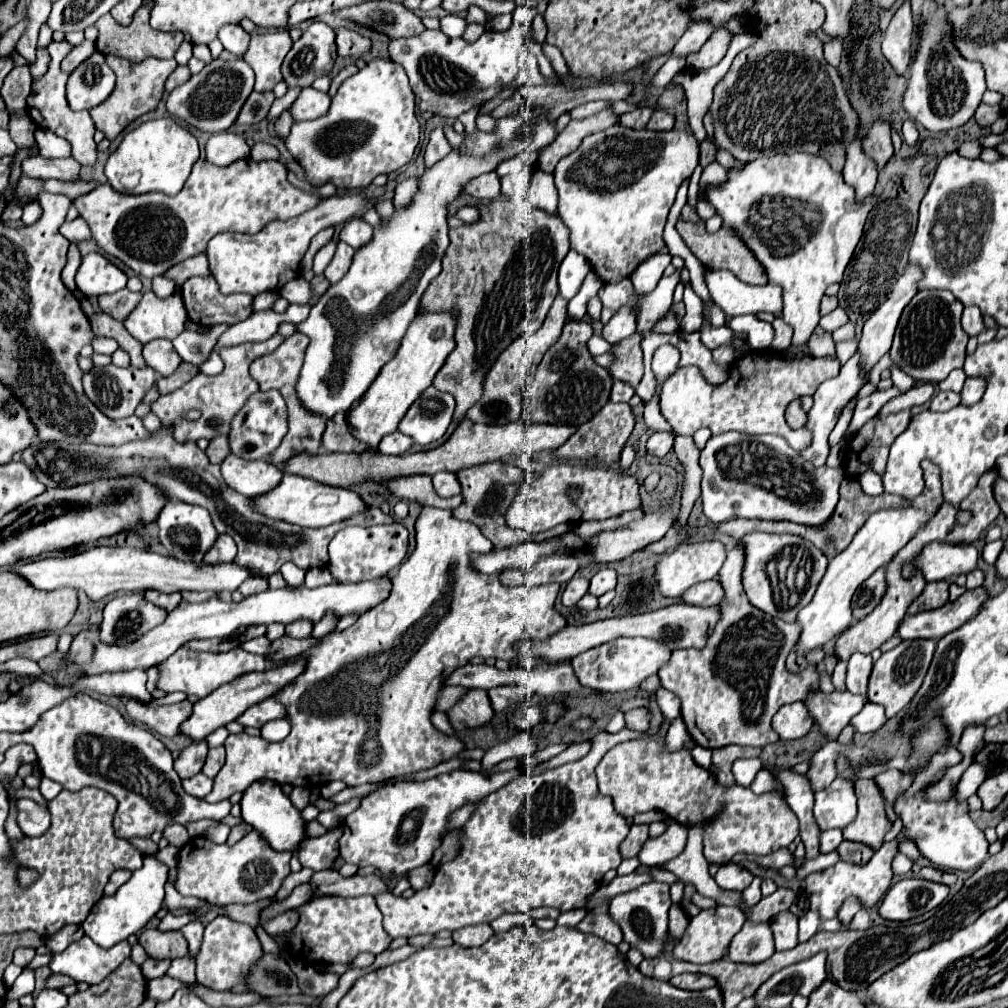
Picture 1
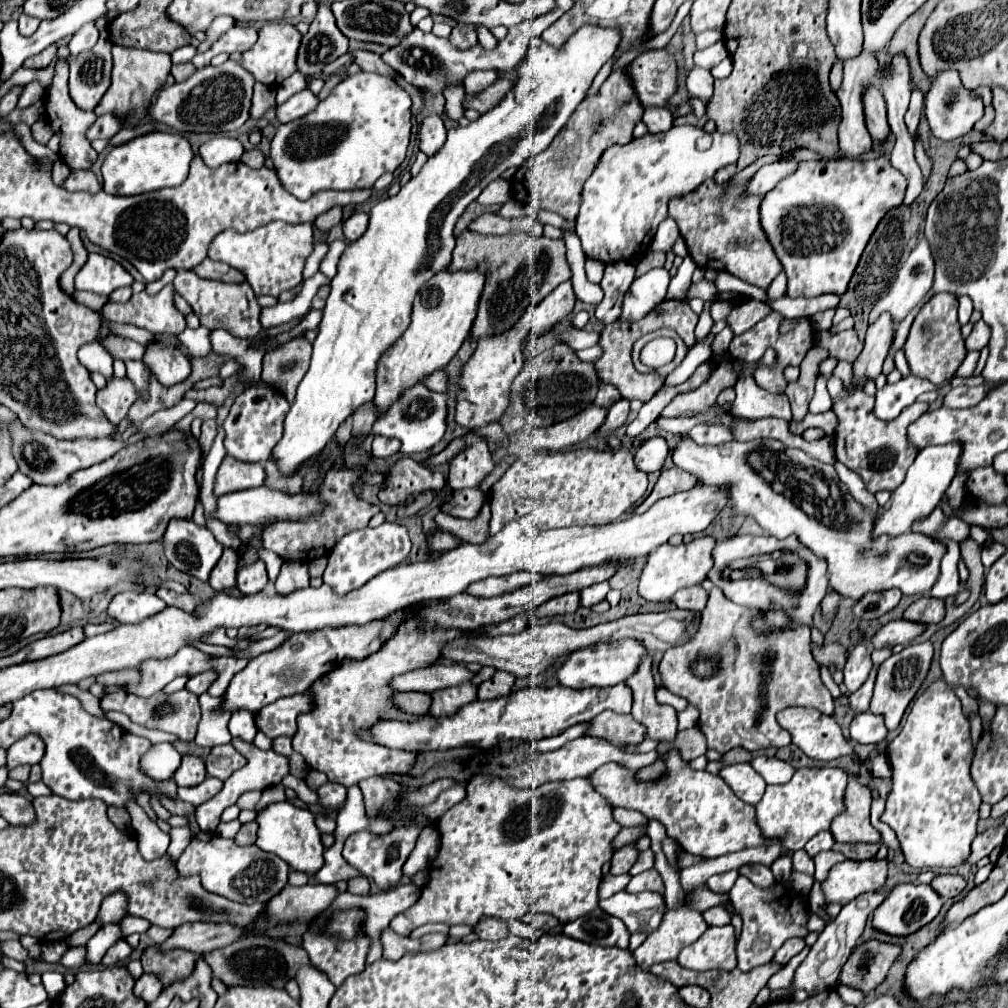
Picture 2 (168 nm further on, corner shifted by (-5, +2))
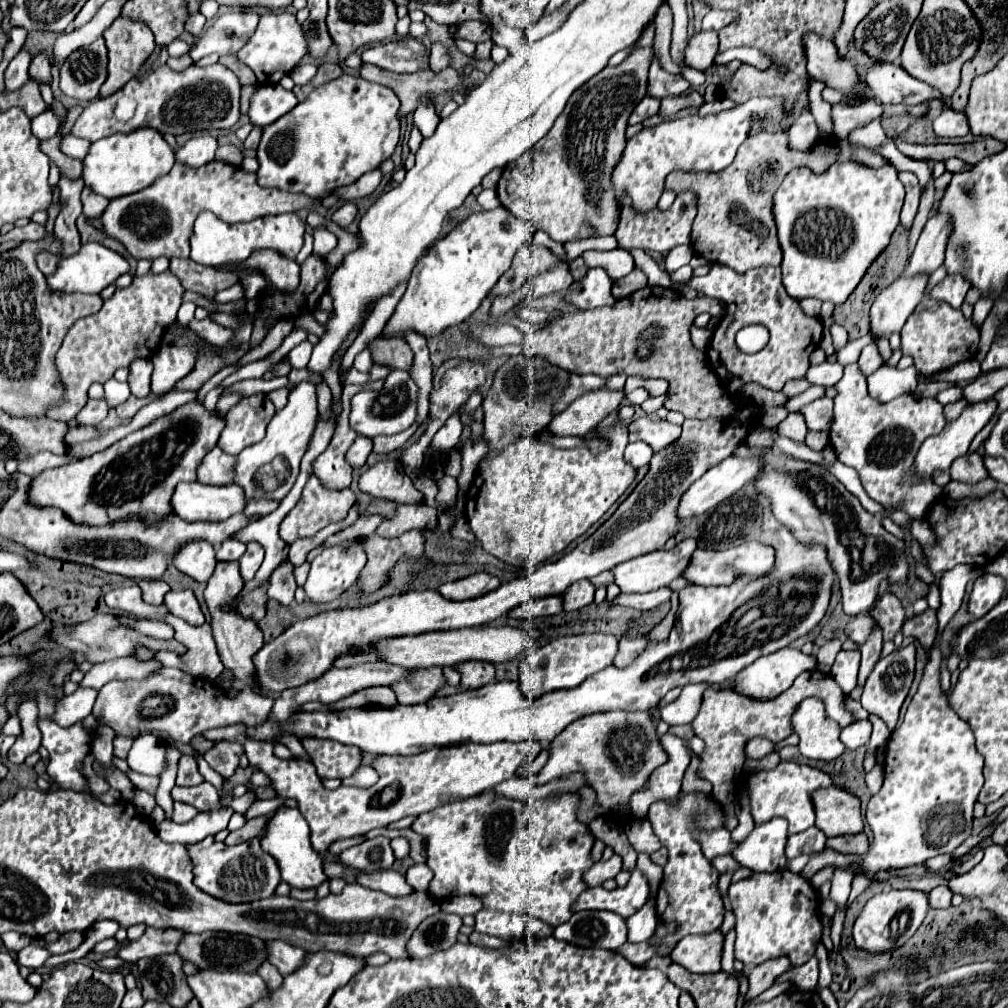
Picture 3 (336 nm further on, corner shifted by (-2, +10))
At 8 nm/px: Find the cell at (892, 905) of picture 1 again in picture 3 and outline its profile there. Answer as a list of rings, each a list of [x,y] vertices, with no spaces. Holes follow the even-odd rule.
[[[893,889],[889,893],[879,893],[867,901],[861,915],[855,921],[853,927],[853,939],[859,949],[881,953],[901,947],[905,941],[909,941],[915,931],[921,927],[925,915],[929,911],[929,897],[925,891],[917,889]]]

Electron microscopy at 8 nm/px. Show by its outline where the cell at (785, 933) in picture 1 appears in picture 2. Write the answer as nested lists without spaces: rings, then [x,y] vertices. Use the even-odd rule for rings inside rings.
[[[788,939],[786,945],[774,955],[772,961],[778,963],[780,967],[784,967],[784,965],[788,965],[788,961],[790,961],[794,955],[798,955],[802,949],[804,949],[804,941],[800,941],[800,939]]]

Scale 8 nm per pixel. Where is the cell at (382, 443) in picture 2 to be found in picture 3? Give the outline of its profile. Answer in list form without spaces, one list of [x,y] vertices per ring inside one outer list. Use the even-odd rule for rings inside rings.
[[[359,435],[359,437],[355,439],[355,443],[351,445],[349,453],[347,453],[347,459],[351,461],[353,469],[363,467],[363,463],[367,461],[367,455],[369,455],[371,451],[373,451],[373,439]]]

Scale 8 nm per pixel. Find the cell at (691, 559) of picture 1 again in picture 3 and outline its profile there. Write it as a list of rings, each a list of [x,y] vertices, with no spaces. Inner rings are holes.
[[[687,537],[681,543],[677,543],[673,549],[657,549],[653,553],[645,553],[641,557],[629,559],[613,569],[615,585],[619,585],[619,589],[623,593],[649,593],[659,587],[665,587],[673,579],[677,579],[685,573],[685,569],[691,565],[691,557],[693,557],[695,549],[697,549],[697,541],[693,537]]]

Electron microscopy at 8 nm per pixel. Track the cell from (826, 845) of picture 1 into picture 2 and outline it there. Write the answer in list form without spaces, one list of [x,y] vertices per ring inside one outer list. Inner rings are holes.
[[[822,831],[822,833],[814,835],[814,837],[804,845],[804,851],[806,851],[810,857],[814,857],[814,855],[816,855],[816,853],[820,853],[820,851],[832,849],[832,845],[834,845],[832,835],[830,835],[828,831]]]

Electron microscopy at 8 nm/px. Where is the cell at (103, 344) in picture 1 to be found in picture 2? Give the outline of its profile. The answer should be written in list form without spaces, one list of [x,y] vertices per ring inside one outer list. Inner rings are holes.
[[[118,335],[106,337],[102,341],[102,345],[110,351],[110,355],[114,359],[122,359],[122,361],[142,359],[144,353],[146,353],[146,345],[140,345],[136,341],[130,341],[130,339],[124,339],[124,337],[118,337]]]

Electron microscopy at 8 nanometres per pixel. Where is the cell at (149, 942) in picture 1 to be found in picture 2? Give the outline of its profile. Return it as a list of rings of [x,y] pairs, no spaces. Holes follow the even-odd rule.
[[[150,947],[142,955],[144,973],[154,973],[162,981],[162,987],[170,985],[170,981],[182,981],[182,977],[190,977],[194,971],[194,953],[186,953],[184,949],[158,953],[156,947]]]

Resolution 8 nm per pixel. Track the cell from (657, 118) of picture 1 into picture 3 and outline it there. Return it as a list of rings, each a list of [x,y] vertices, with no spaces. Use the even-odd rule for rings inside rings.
[[[645,97],[645,99],[635,107],[635,111],[631,113],[629,125],[643,123],[645,119],[649,119],[649,117],[653,117],[653,115],[657,115],[657,113],[659,113],[659,99],[655,99],[655,97]]]

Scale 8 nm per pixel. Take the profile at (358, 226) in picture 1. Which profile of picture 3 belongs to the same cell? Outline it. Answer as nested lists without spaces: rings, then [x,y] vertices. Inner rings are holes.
[[[343,203],[335,213],[333,213],[333,221],[339,225],[339,227],[347,227],[357,215],[357,207],[353,203]]]

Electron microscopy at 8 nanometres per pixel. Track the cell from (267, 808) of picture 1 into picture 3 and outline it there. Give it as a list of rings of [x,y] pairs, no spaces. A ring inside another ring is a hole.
[[[283,805],[275,811],[275,815],[269,819],[269,823],[265,827],[265,835],[261,837],[261,849],[275,857],[275,861],[281,869],[281,877],[293,887],[299,887],[299,889],[319,887],[327,879],[323,873],[323,865],[321,865],[323,857],[321,857],[321,853],[317,853],[311,847],[309,825],[297,807]]]

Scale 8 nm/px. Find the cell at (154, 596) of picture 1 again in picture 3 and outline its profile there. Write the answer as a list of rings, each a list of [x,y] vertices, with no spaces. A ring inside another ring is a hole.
[[[191,589],[169,591],[165,595],[165,605],[171,609],[171,613],[175,617],[181,617],[191,625],[203,625],[205,623],[199,601],[197,601],[197,597],[195,597],[195,593]]]

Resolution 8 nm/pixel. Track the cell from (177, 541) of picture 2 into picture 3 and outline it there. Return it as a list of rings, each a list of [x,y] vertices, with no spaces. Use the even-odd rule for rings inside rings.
[[[195,539],[195,541],[187,541],[185,545],[181,545],[171,563],[185,575],[189,575],[195,581],[209,581],[217,559],[215,559],[215,547],[205,541],[205,539]]]

